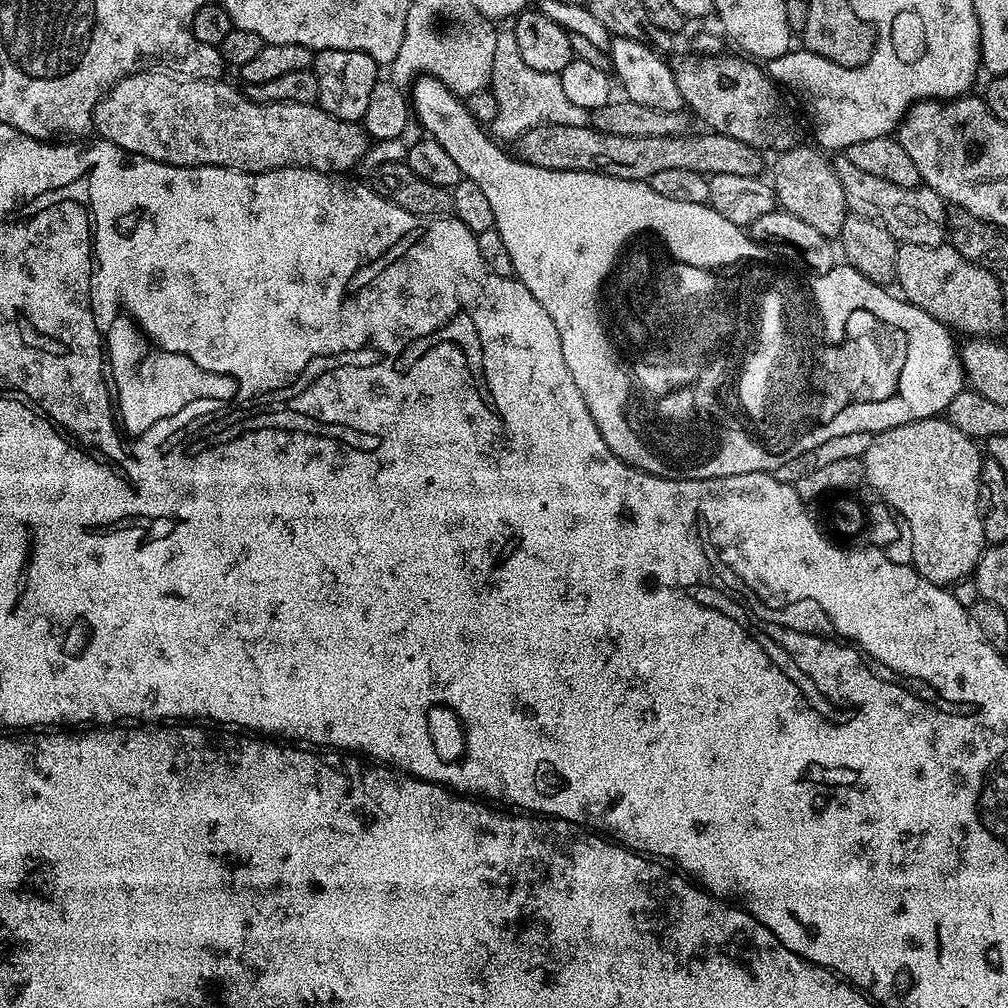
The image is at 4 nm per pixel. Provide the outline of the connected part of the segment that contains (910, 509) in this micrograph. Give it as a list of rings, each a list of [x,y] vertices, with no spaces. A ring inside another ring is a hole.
[[[933,418],[875,433],[862,457],[867,487],[874,489],[899,519],[910,522],[910,534],[914,534],[911,565],[919,576],[932,584],[951,586],[958,580],[971,577],[986,547],[980,517],[982,452],[976,448],[979,448],[977,441],[962,434],[962,430],[955,428],[947,418]]]

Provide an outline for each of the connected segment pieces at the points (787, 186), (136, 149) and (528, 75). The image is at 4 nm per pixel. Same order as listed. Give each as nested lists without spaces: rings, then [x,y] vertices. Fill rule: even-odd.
[[[797,144],[779,153],[775,159],[777,162],[774,166],[772,185],[779,207],[795,214],[797,218],[802,218],[802,222],[816,227],[821,234],[836,238],[839,237],[842,226],[850,215],[848,203],[833,163],[827,161],[819,149],[812,148]]]
[[[163,70],[136,72],[133,76],[122,78],[113,88],[108,89],[99,106],[92,111],[92,127],[97,137],[109,140],[111,144],[117,144],[122,150],[133,152],[135,156],[144,156],[148,160],[157,160],[163,164],[186,166],[187,168],[197,168],[199,164],[205,164],[206,166],[218,166],[219,168],[234,168],[237,172],[268,172],[272,168],[297,167],[313,168],[319,172],[344,174],[349,171],[347,168],[354,167],[368,152],[370,137],[359,123],[334,118],[316,104],[259,104],[250,97],[245,96],[239,87],[231,88],[230,85],[224,83],[223,79],[189,80]]]
[[[502,30],[497,33],[489,87],[495,101],[498,102],[498,113],[495,114],[488,130],[499,141],[514,142],[526,130],[534,129],[535,126],[589,123],[589,111],[579,103],[573,102],[570,93],[563,89],[557,73],[536,71],[526,65],[519,53],[515,31]]]

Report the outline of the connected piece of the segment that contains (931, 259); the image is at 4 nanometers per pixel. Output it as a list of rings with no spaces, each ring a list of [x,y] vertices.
[[[947,243],[938,246],[922,246],[921,244],[900,244],[896,250],[896,279],[900,284],[899,291],[903,299],[909,304],[926,310],[941,324],[957,333],[965,332],[968,338],[996,338],[1004,328],[1004,312],[1006,305],[1002,302],[1000,287],[994,277],[985,268],[980,268],[974,262],[970,262],[958,250]]]

